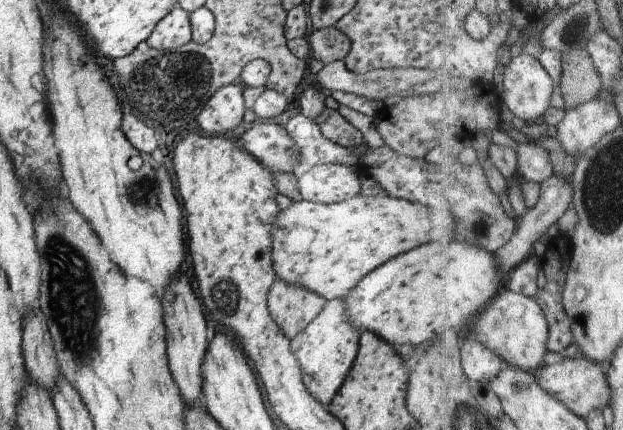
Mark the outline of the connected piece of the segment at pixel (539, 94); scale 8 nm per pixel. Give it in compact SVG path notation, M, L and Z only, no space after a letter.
M522 52L514 58L511 65L503 70L502 90L504 93L504 101L509 106L509 109L516 117L524 117L528 122L541 122L544 115L550 111L554 95L558 84L550 70L542 63L540 57L530 55L530 53Z

